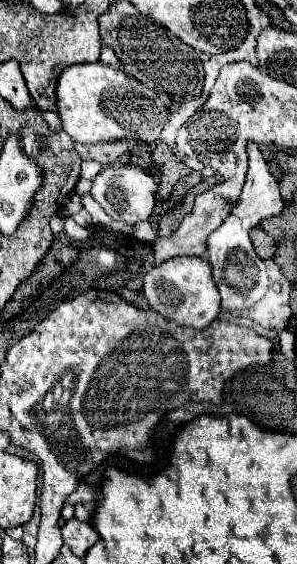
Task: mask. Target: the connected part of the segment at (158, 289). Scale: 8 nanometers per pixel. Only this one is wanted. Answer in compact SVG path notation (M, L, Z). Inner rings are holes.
M170 258L154 266L154 270L144 276L142 290L152 310L180 326L206 328L220 312L220 294L204 258Z

